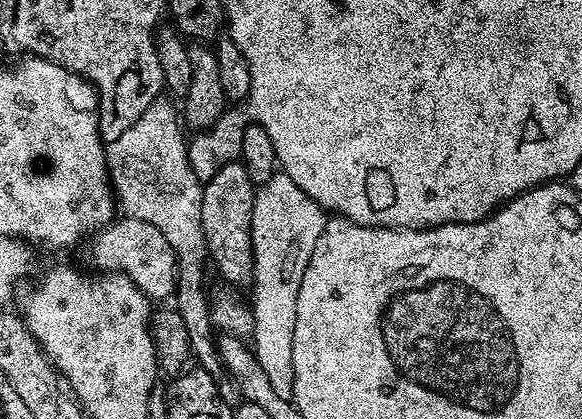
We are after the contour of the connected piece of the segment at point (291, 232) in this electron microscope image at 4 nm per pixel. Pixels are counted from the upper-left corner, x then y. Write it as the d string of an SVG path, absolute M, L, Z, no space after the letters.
M276 171L267 182L258 186L255 191L255 202L251 212L251 242L253 243L253 263L255 275L250 286L249 304L253 315L253 331L250 340L257 363L261 363L261 371L265 371L273 391L281 395L281 399L291 401L293 398L293 327L297 327L297 295L301 291L301 278L305 275L305 267L309 267L309 259L313 255L313 247L317 247L317 239L323 230L325 210L289 175Z

